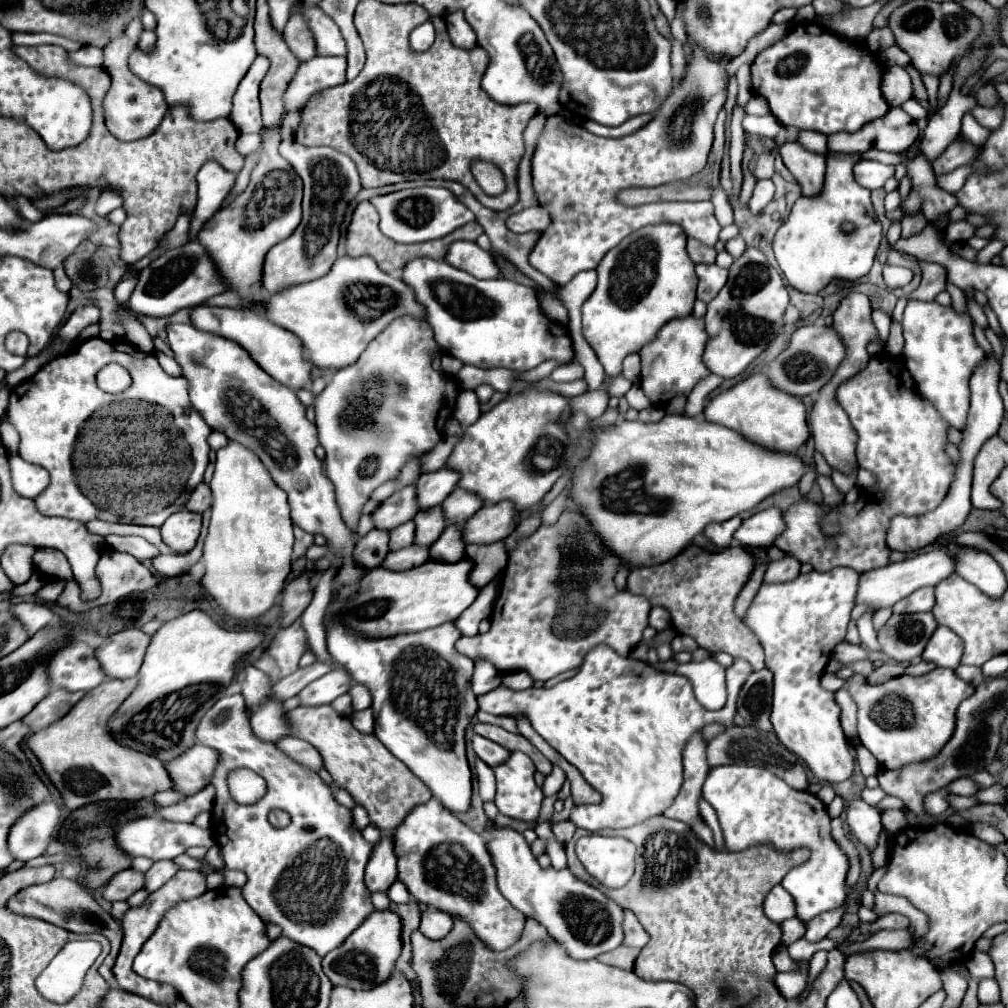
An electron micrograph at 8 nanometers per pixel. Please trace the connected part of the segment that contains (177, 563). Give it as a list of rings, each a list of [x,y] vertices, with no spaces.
[[[201,541],[197,543],[195,549],[191,549],[185,555],[171,555],[171,553],[161,553],[159,557],[151,559],[151,565],[155,567],[157,573],[165,575],[165,577],[177,577],[183,575],[191,569],[191,565],[195,565],[201,559]]]

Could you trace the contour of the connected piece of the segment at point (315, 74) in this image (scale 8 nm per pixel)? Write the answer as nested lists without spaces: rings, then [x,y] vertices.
[[[313,57],[301,63],[283,93],[285,109],[295,111],[295,107],[303,105],[313,91],[341,85],[345,81],[345,67],[345,57]]]

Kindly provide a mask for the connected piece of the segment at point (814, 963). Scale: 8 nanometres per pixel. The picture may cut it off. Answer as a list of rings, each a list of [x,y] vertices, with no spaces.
[[[820,950],[816,952],[809,961],[809,979],[807,983],[807,987],[805,991],[799,995],[801,999],[803,997],[807,997],[809,995],[809,991],[811,991],[811,985],[813,981],[817,978],[819,973],[825,968],[828,959],[828,952],[824,950]]]

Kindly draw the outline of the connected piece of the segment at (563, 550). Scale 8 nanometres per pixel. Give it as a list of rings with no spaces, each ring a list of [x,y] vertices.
[[[565,511],[555,525],[539,527],[531,537],[519,541],[509,553],[501,591],[491,613],[491,629],[485,635],[459,637],[455,649],[471,659],[485,657],[501,673],[523,669],[535,681],[547,681],[563,671],[577,669],[583,655],[597,643],[607,643],[621,657],[627,657],[629,651],[639,643],[639,631],[647,627],[651,605],[641,595],[631,595],[627,591],[609,593],[607,589],[615,589],[615,571],[617,557],[601,547],[601,541],[597,535],[593,535],[593,529],[585,523],[585,519],[581,519],[581,515],[575,511]]]

